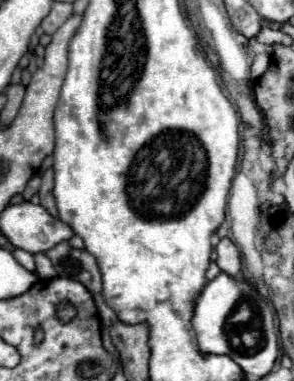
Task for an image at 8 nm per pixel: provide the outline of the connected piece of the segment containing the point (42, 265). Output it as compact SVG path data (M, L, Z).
M37 253L35 263L37 263L37 275L41 279L53 279L57 275L57 271L53 269L53 263L47 259L45 253Z

